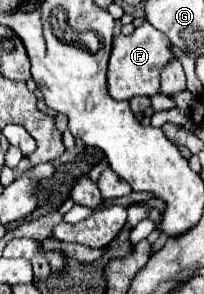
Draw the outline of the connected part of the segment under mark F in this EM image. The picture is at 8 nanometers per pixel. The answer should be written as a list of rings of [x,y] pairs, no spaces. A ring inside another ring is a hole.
[[[148,21],[140,25],[132,35],[118,35],[112,43],[110,63],[108,63],[108,95],[118,101],[130,101],[132,97],[146,95],[152,97],[160,93],[160,69],[164,63],[174,59],[170,53],[170,41],[164,33],[152,27]]]

